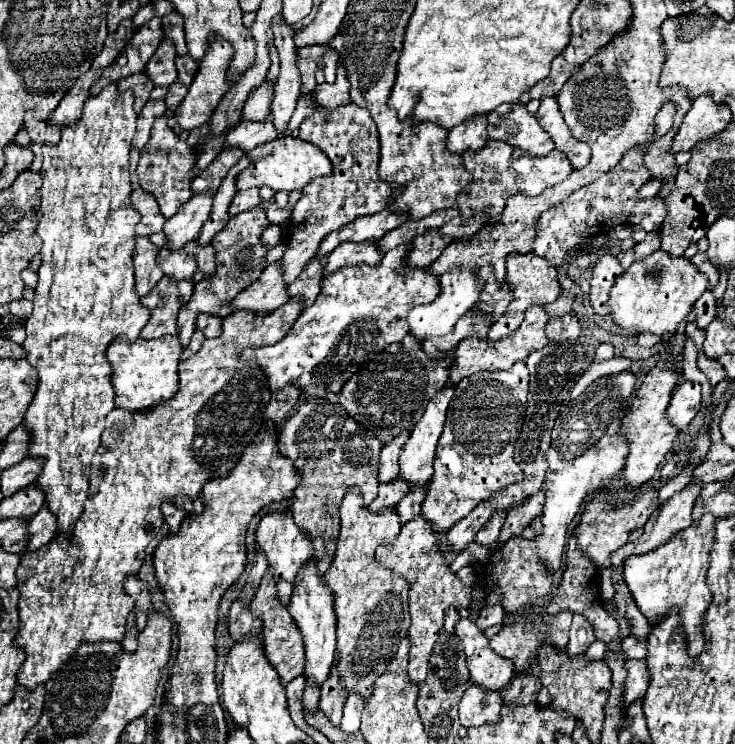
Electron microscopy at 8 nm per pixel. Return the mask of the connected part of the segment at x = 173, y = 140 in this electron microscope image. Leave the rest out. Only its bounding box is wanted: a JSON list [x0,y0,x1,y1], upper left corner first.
[136,117,196,219]

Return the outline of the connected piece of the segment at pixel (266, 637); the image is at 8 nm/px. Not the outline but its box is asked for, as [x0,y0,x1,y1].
[250,573,304,685]

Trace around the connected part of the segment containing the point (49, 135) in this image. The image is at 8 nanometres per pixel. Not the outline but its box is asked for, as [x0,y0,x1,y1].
[24,113,60,145]

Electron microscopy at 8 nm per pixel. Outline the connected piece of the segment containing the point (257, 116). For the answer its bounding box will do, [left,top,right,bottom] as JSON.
[242,79,274,121]

